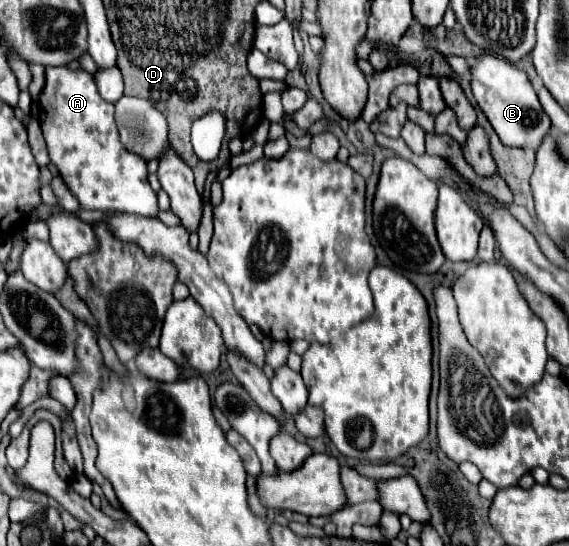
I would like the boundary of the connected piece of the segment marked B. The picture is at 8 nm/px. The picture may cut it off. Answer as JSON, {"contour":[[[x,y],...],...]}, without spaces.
{"contour":[[[489,53],[479,55],[475,65],[471,65],[471,91],[475,95],[477,105],[487,115],[489,123],[493,125],[493,129],[497,131],[497,135],[507,147],[537,149],[537,145],[549,133],[551,121],[543,111],[531,81],[527,79],[525,71],[517,69],[507,59]]]}

